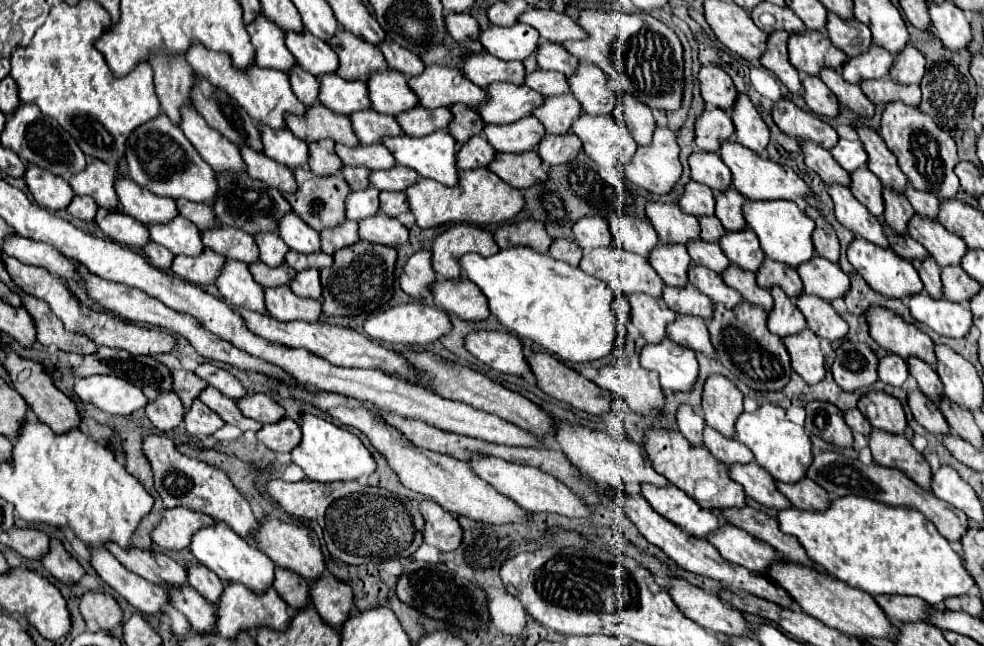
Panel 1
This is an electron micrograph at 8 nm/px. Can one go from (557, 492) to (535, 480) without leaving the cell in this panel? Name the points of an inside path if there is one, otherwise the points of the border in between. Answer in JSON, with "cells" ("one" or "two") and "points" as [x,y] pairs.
{"cells":"one","points":[[546,487]]}

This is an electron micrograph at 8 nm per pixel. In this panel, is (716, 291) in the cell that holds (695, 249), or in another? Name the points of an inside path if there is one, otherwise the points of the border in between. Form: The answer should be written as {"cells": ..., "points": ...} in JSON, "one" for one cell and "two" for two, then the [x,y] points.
{"cells":"two","points":[[693,265],[703,266],[704,268],[708,268],[708,270],[711,270],[712,272],[716,272],[716,274],[722,275]]}

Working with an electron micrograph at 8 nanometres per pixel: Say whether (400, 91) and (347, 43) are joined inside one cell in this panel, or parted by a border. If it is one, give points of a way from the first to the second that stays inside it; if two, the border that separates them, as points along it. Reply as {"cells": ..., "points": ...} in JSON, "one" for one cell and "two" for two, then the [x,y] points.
{"cells":"two","points":[[367,83],[372,74],[375,74],[376,72],[383,72],[389,69]]}

